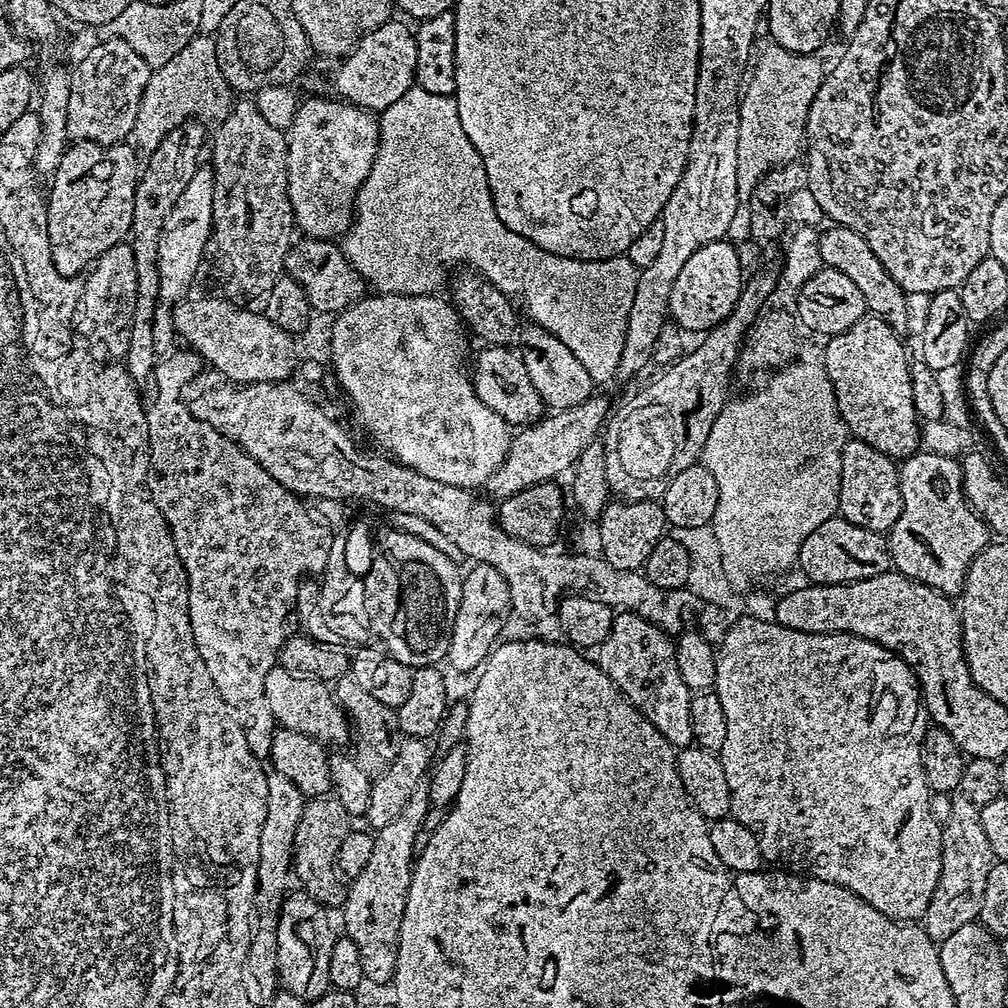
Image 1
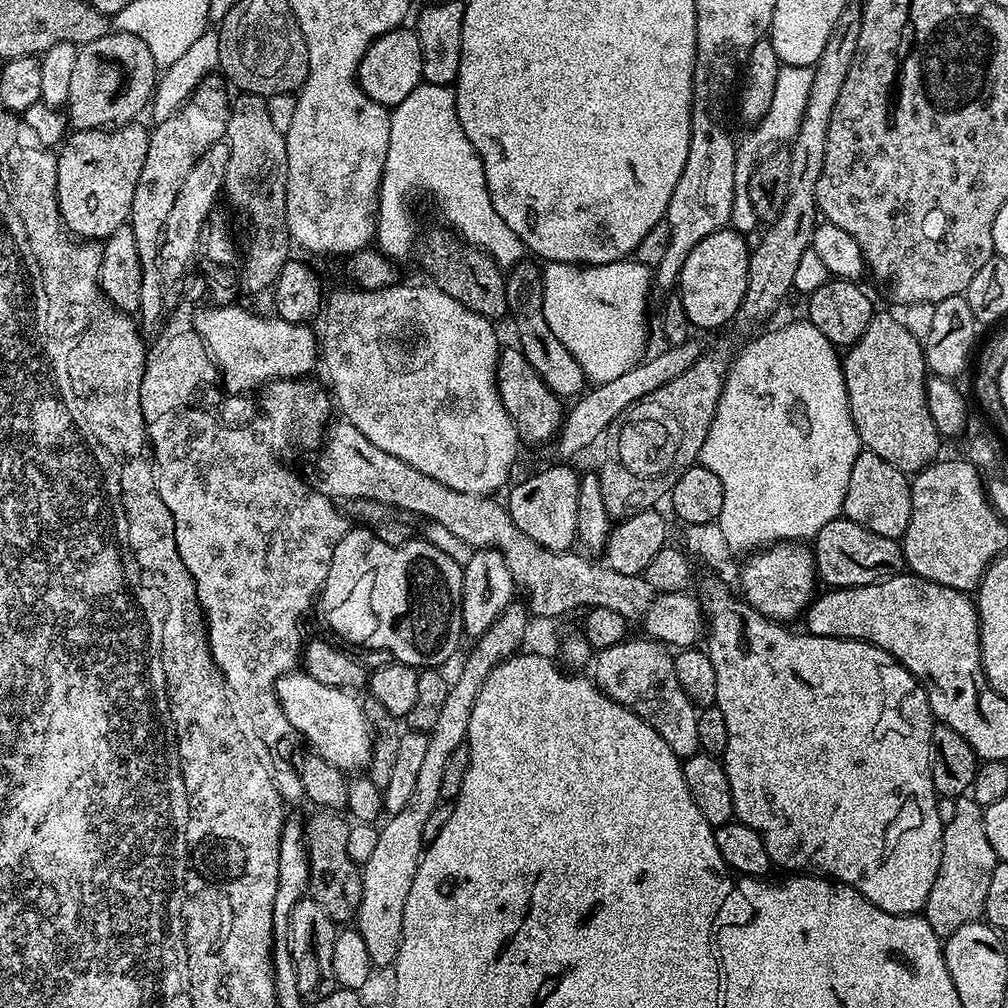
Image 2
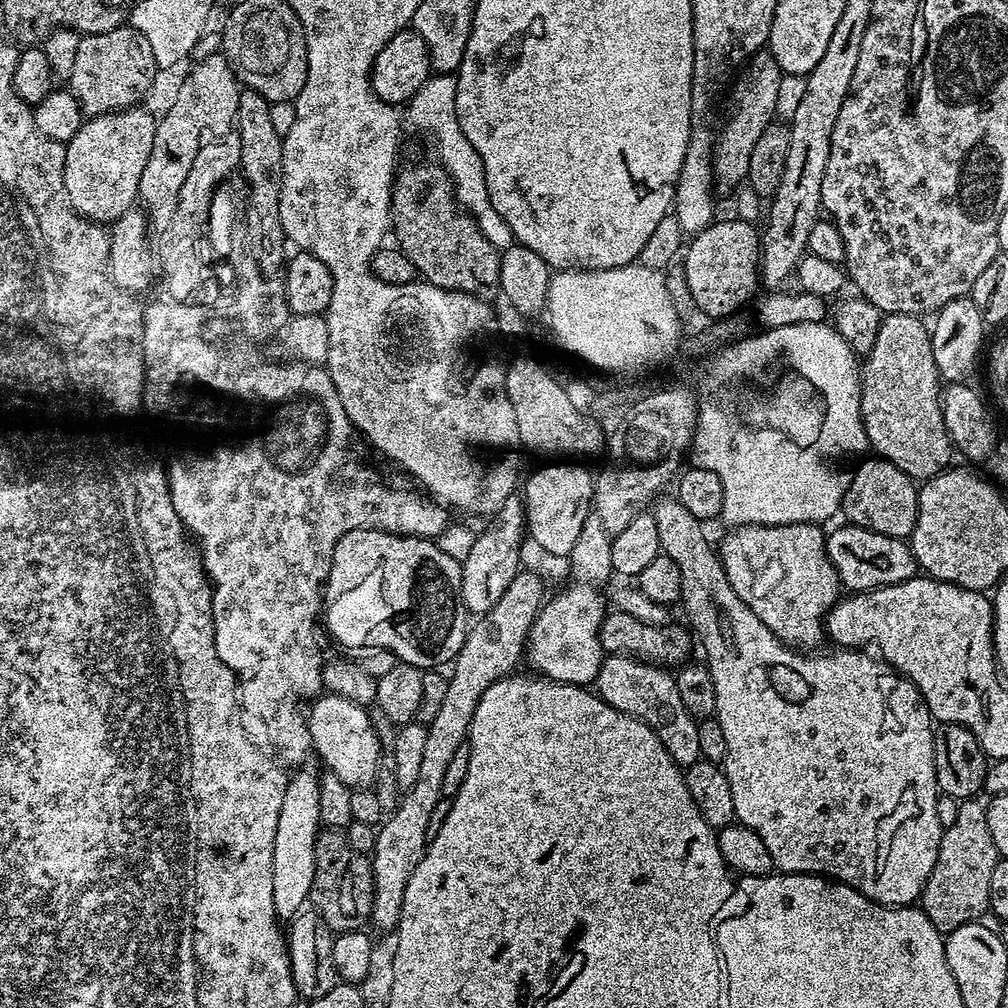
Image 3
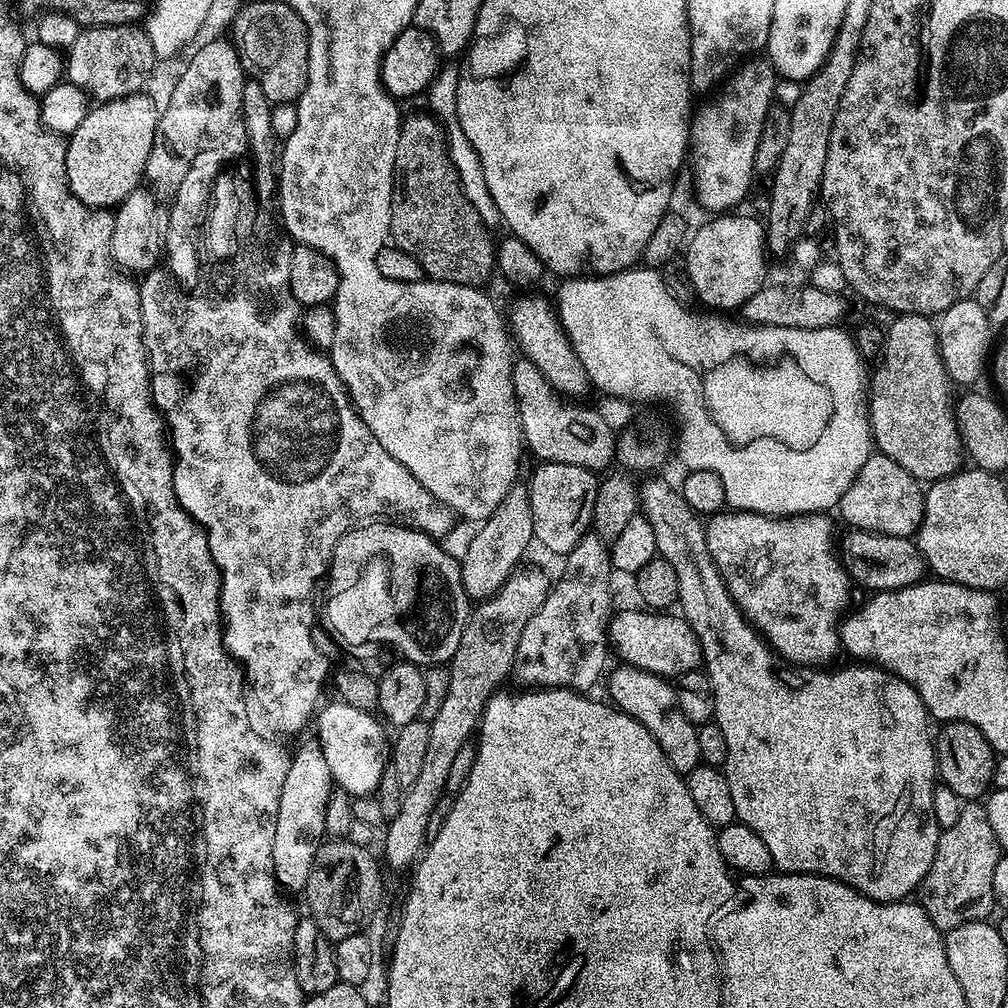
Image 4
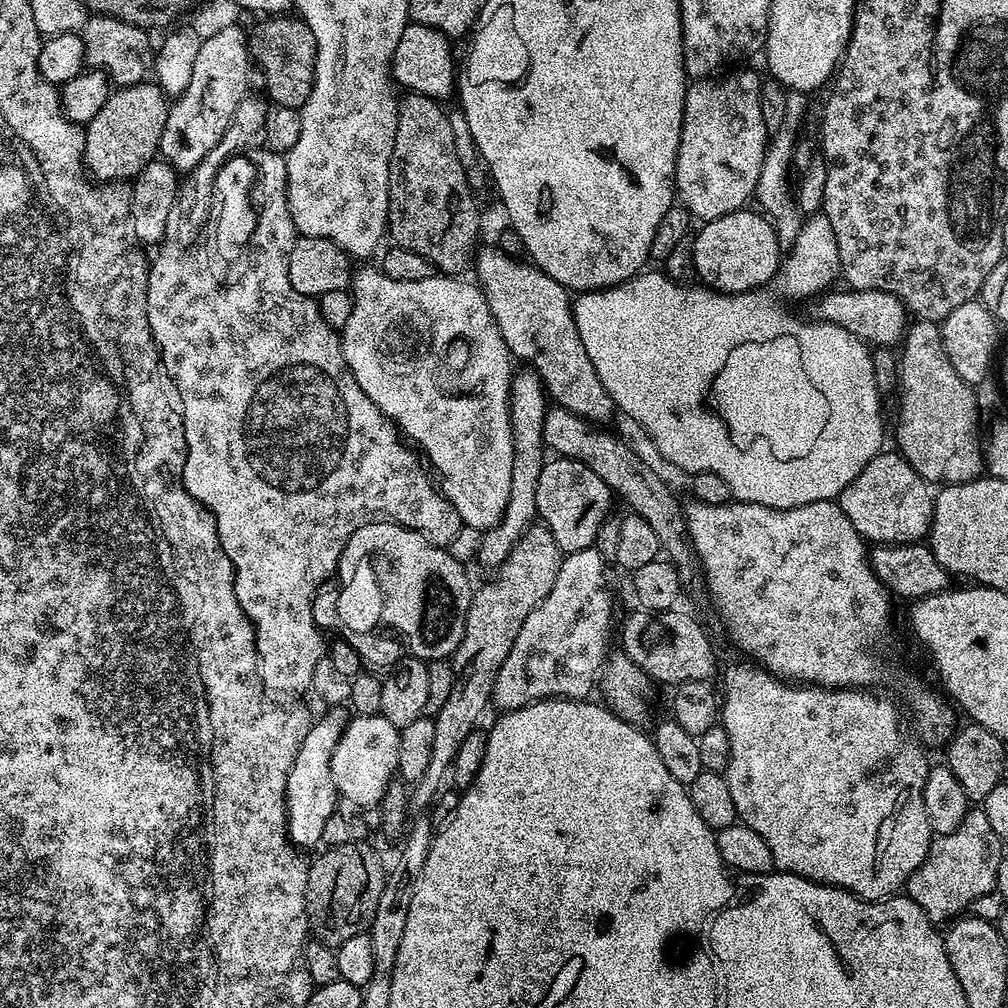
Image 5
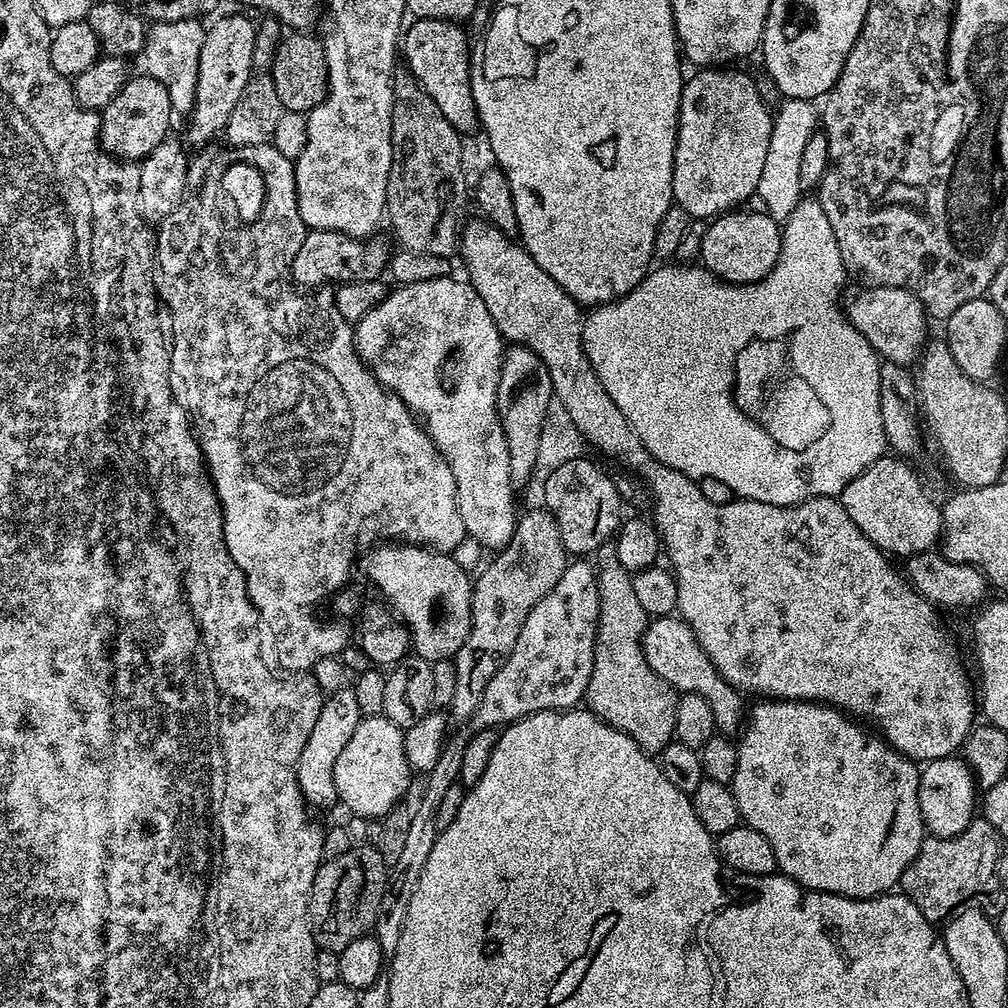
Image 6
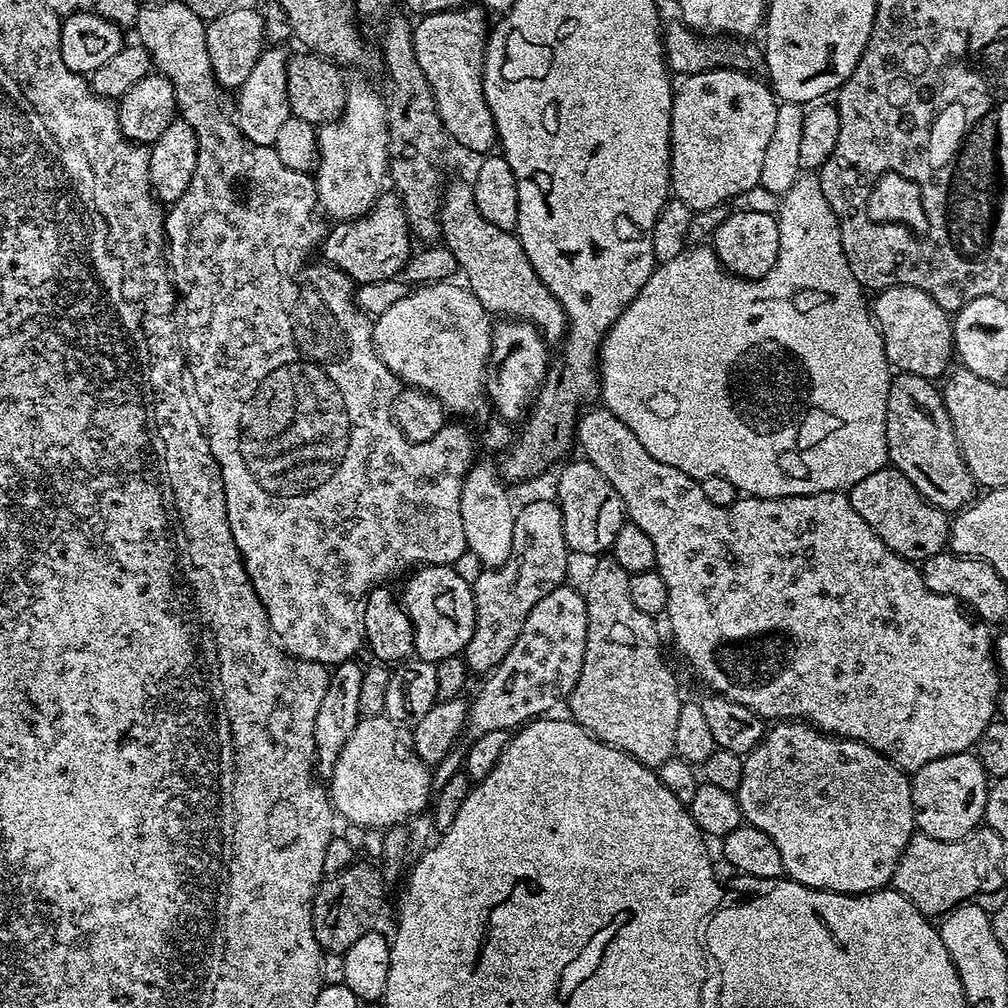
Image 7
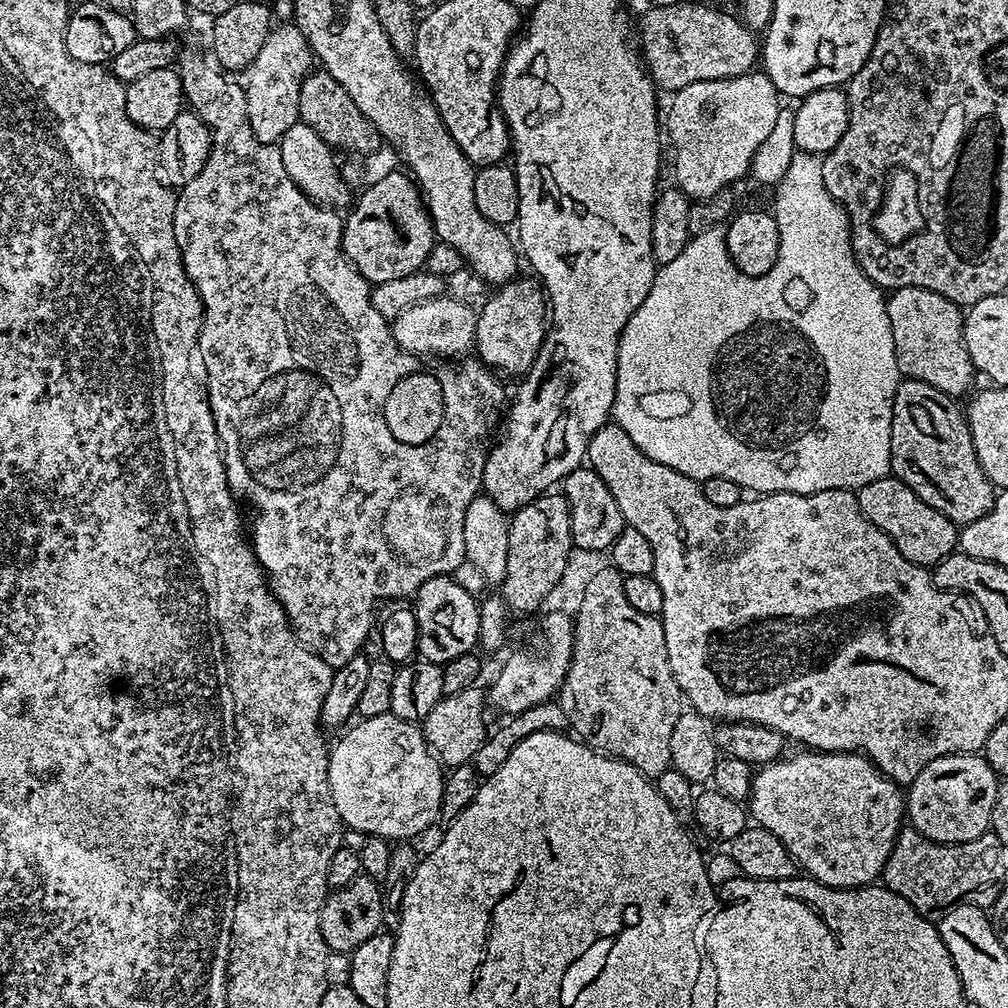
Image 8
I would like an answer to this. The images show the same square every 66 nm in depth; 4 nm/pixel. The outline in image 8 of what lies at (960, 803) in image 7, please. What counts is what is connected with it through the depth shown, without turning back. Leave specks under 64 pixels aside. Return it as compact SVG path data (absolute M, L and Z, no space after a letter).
M980 754L939 756L906 788L906 816L911 827L939 844L974 842L992 826L1000 780Z

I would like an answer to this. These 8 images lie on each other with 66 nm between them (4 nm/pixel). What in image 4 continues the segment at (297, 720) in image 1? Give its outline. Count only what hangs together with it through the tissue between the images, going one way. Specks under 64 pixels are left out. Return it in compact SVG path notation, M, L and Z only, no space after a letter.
M343 702L335 703L325 703L319 709L318 743L326 758L326 766L330 766L335 787L353 798L364 798L375 793L385 768L389 767L390 736L384 733L385 725L372 712L363 712Z

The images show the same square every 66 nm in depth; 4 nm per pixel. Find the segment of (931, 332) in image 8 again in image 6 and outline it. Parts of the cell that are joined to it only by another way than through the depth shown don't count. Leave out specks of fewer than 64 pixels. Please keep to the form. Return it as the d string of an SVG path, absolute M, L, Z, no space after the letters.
M882 286L881 288L864 288L853 298L847 301L846 315L850 323L870 342L870 346L876 352L881 361L912 366L919 361L926 341L929 339L929 317L926 315L922 302L910 290L895 288L894 286Z

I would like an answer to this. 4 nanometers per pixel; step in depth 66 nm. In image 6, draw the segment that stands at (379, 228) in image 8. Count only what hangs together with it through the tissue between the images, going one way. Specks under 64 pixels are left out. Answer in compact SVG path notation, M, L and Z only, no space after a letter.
M334 230L305 231L302 246L298 246L298 254L294 254L292 279L304 290L381 279L388 267L390 248L376 239L347 236Z

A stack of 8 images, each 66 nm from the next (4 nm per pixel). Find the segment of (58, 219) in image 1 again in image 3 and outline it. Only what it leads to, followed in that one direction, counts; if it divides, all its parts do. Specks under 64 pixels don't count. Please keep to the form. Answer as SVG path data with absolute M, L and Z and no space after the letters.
M144 106L124 108L121 112L107 112L85 119L64 150L64 195L68 205L84 217L97 222L114 222L127 208L137 203L142 182L142 170L154 147L157 117L151 116Z

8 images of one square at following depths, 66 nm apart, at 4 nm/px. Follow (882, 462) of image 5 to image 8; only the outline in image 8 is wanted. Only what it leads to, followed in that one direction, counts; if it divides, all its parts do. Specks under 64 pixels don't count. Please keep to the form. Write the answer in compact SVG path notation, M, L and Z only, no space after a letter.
M893 474L878 478L856 492L856 501L860 503L860 512L894 546L898 546L898 554L910 562L921 566L931 566L942 562L951 552L958 548L958 528L950 518L944 517L938 510L922 502L906 482L902 482Z

